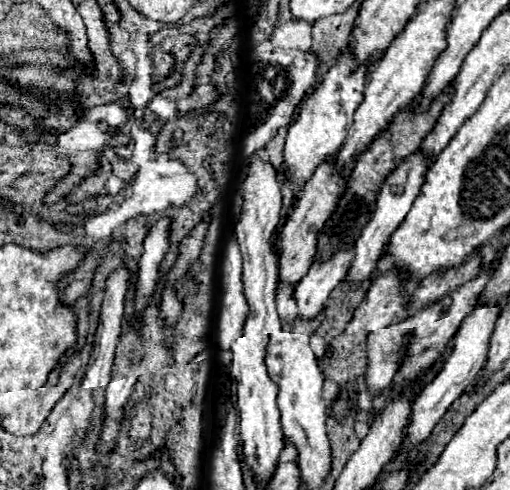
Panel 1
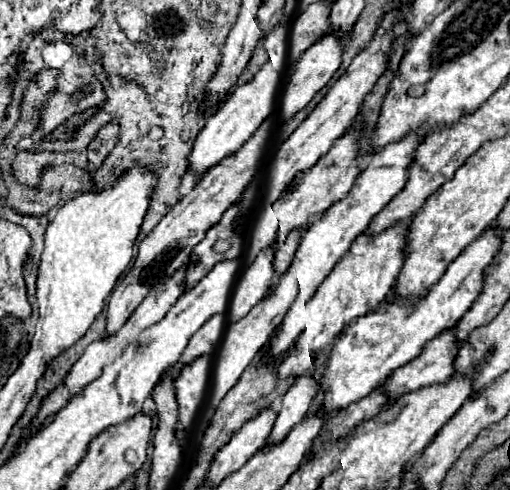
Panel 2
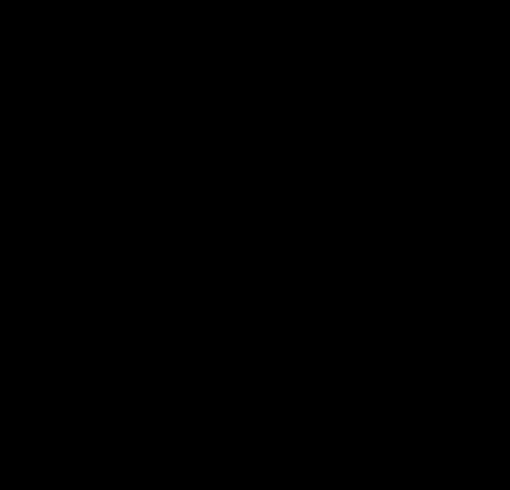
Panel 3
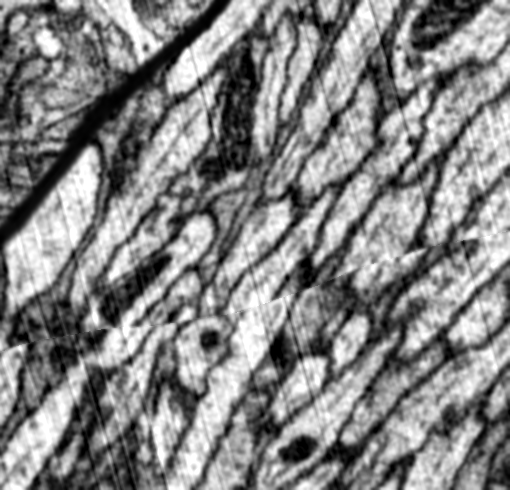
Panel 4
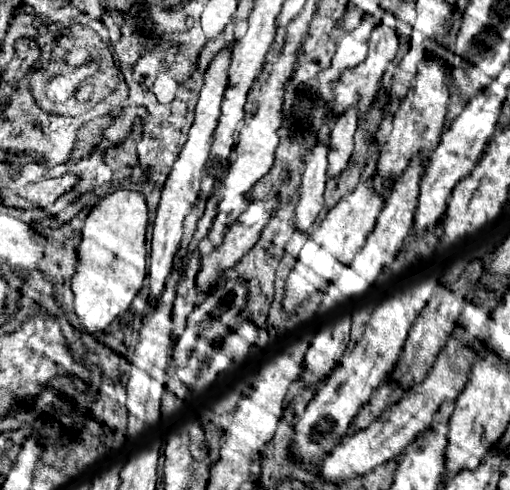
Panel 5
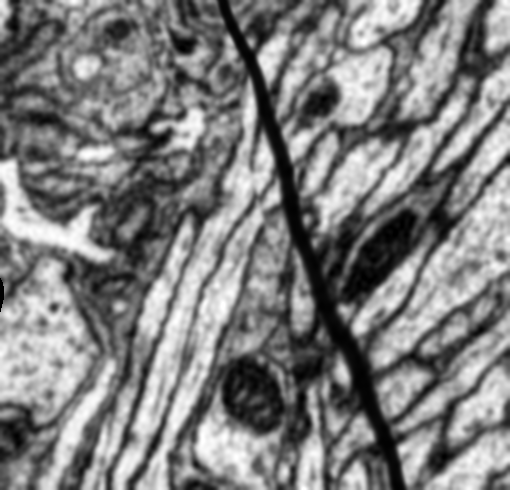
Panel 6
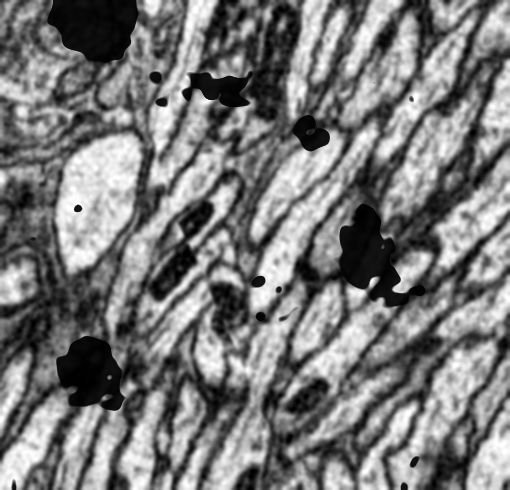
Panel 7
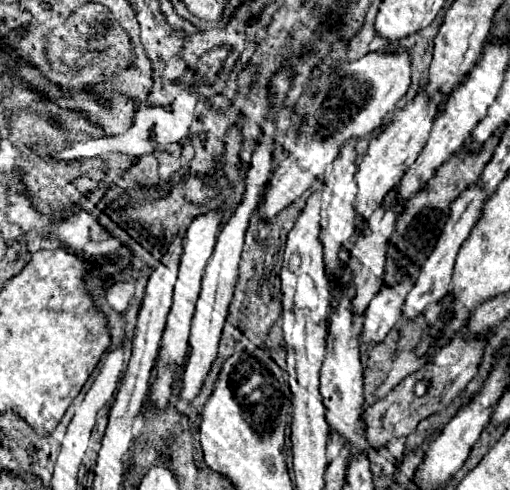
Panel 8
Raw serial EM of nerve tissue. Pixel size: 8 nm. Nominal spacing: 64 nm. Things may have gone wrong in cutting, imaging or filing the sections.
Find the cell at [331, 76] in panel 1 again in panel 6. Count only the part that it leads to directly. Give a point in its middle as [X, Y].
[358, 175]

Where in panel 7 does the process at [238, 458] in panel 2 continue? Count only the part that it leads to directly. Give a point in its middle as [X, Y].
[325, 313]

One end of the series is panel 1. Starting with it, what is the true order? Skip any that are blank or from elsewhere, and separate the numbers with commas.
1, 8, 6, 5, 7, 4, 2

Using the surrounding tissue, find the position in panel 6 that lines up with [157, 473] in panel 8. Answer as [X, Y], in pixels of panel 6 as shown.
[144, 485]

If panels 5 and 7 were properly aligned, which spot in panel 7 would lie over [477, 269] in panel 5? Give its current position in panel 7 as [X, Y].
[480, 247]

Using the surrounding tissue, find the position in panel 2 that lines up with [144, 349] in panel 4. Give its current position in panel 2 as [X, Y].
[143, 402]

